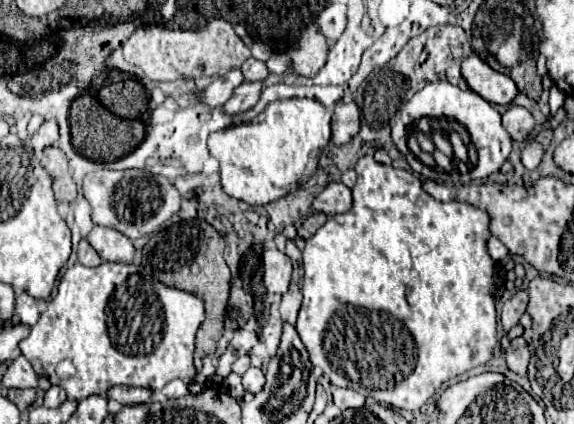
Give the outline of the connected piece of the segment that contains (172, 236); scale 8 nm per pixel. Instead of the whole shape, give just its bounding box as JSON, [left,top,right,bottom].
[142,219,230,369]

